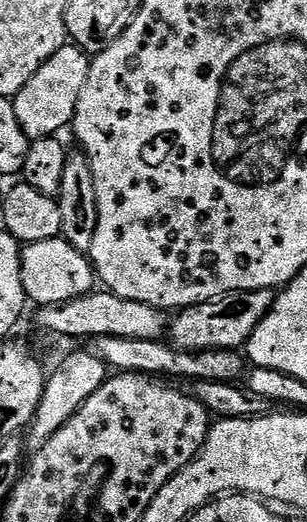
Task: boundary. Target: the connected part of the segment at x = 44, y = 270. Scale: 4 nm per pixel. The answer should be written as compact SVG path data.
M60 237L44 239L40 243L22 245L22 278L24 291L35 306L63 305L72 299L95 292L96 274L94 264L87 254L76 251L72 243Z

